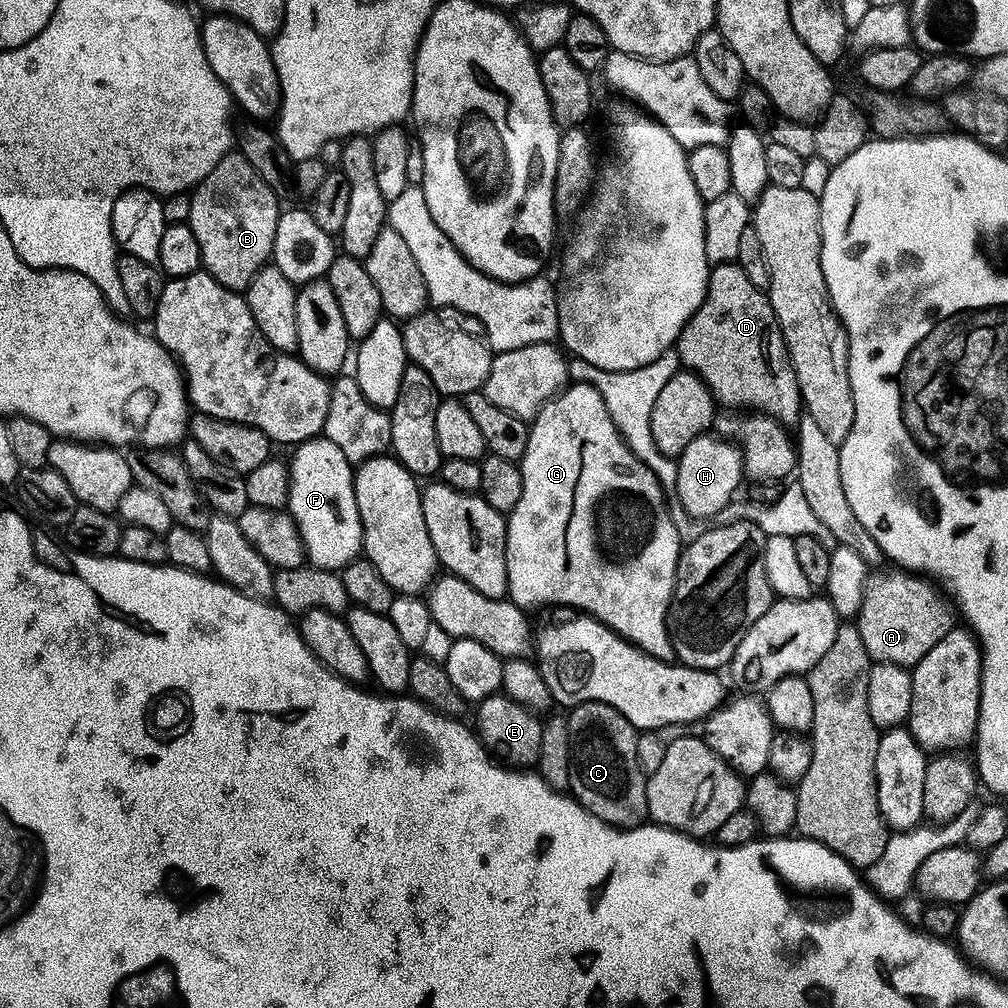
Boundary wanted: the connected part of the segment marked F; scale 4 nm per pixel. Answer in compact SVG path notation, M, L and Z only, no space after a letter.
M323 434L303 440L293 452L288 464L290 494L286 511L300 531L307 563L313 568L345 568L361 555L364 546L362 518L354 494L354 464Z

